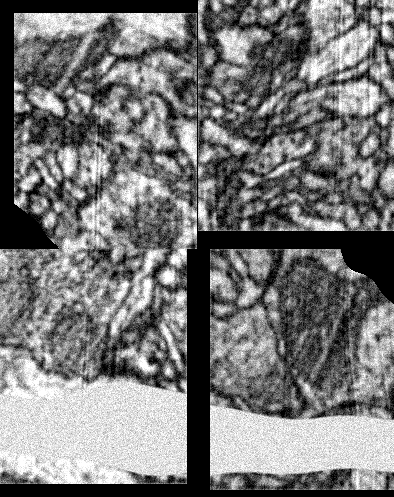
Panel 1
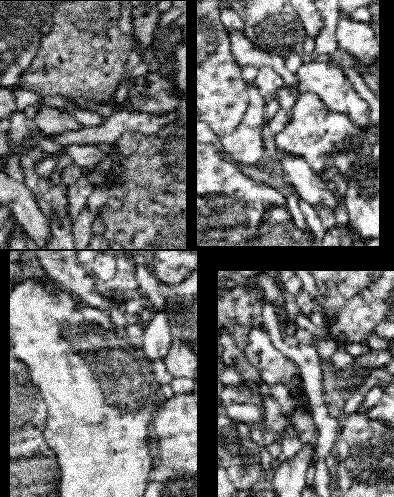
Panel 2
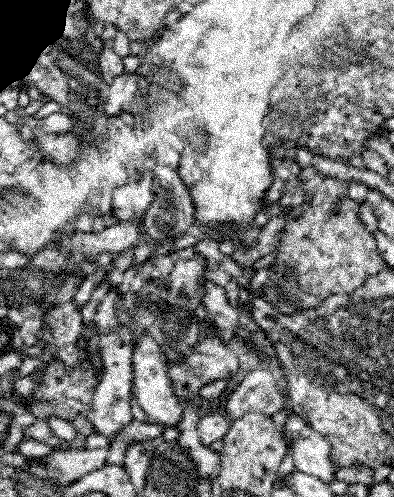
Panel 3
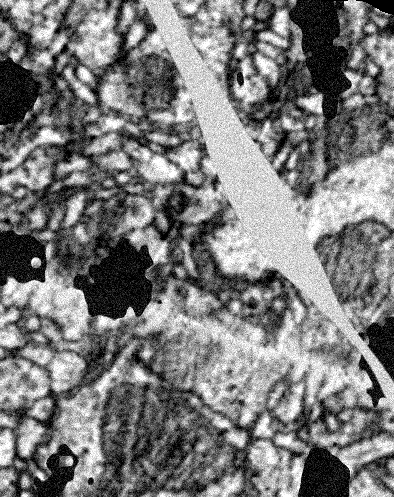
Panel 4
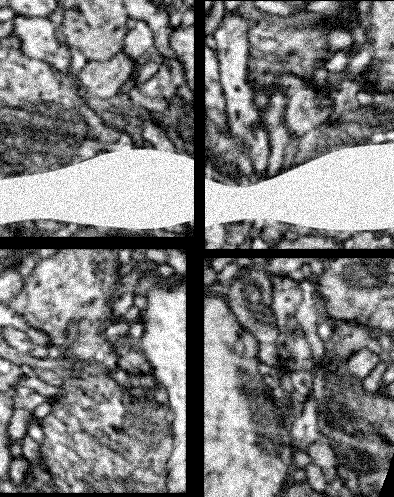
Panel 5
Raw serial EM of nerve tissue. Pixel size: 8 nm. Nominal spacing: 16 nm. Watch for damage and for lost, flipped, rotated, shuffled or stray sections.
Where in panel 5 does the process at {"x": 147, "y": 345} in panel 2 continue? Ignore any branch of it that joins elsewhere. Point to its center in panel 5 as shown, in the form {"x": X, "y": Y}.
{"x": 305, "y": 430}

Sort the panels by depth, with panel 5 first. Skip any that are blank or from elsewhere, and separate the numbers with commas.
5, 3, 1, 4, 2

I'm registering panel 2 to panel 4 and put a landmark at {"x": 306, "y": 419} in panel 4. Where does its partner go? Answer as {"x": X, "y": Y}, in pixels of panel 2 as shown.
{"x": 43, "y": 140}

